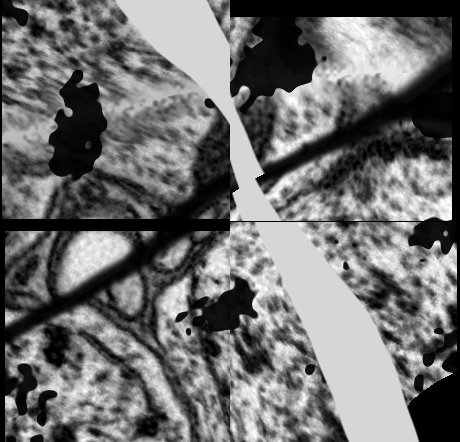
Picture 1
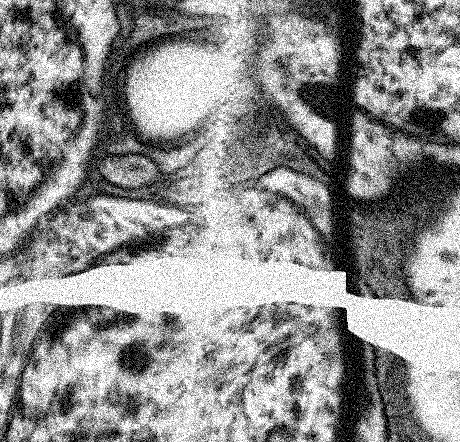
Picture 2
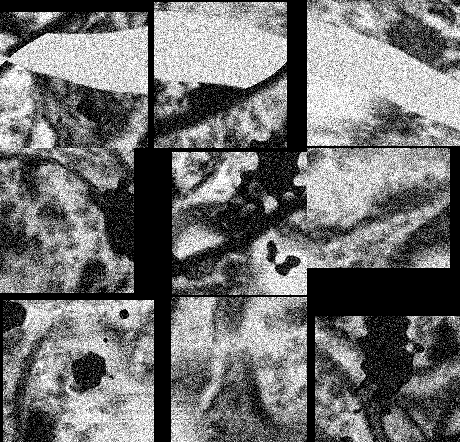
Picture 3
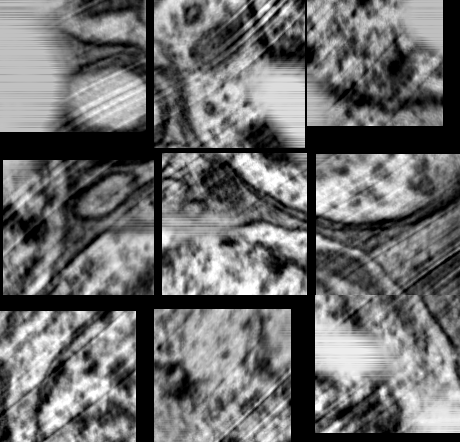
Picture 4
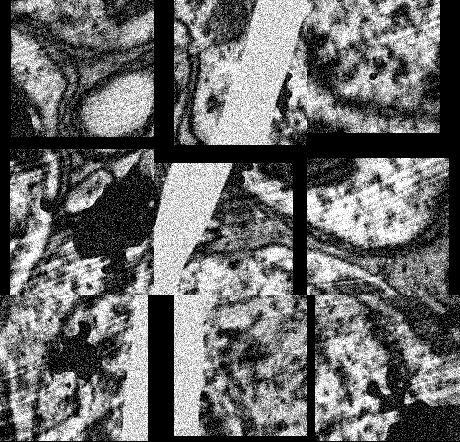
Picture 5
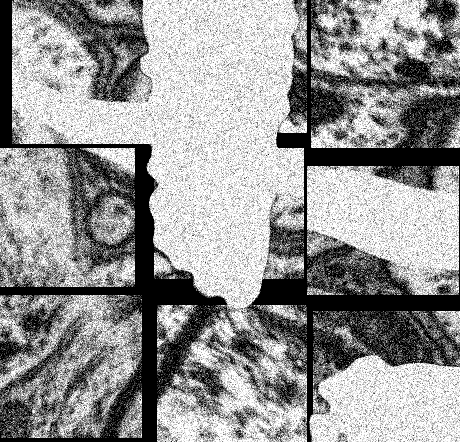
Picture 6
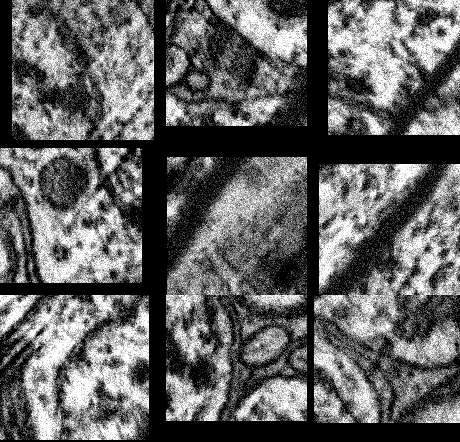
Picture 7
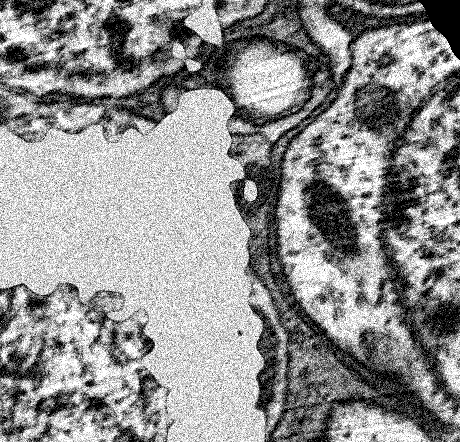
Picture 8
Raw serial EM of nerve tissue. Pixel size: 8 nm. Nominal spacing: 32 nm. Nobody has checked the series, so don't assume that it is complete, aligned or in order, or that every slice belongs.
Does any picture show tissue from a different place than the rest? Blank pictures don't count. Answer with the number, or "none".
none

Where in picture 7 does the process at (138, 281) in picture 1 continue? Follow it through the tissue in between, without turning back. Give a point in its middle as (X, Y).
(263, 348)

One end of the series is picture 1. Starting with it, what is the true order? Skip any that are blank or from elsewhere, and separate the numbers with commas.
1, 6, 3, 2, 5, 8, 4, 7

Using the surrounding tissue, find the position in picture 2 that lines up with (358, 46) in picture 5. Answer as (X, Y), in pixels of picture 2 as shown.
(364, 65)

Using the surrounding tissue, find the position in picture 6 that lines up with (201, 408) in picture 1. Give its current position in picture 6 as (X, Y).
(76, 348)

